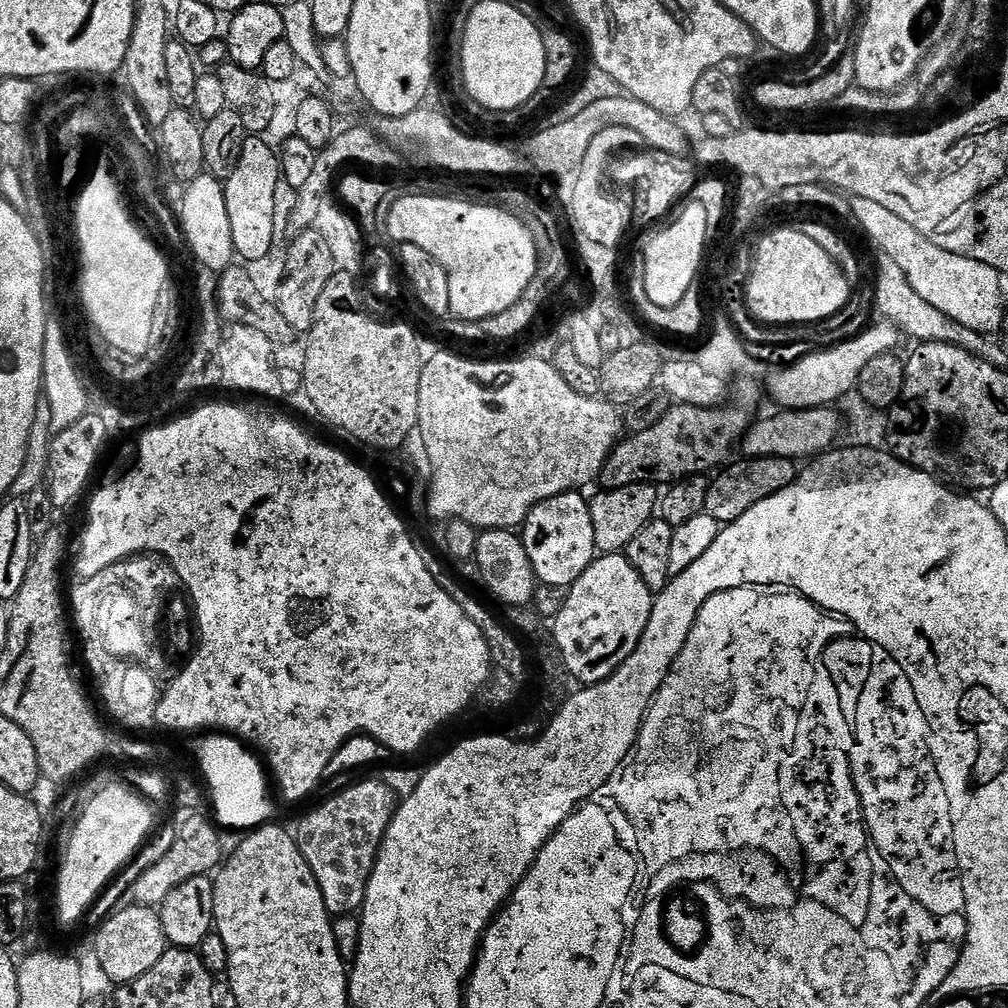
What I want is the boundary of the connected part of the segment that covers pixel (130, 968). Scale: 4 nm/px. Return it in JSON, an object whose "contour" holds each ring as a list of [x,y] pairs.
{"contour":[[[128,904],[114,913],[100,928],[92,947],[96,950],[100,965],[113,985],[129,984],[154,968],[158,959],[168,949],[165,932],[157,909]]]}

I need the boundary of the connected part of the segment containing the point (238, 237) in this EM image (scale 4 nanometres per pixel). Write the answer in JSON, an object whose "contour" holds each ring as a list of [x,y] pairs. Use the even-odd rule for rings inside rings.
{"contour":[[[264,138],[245,139],[242,146],[242,158],[238,158],[238,166],[234,166],[234,174],[223,181],[224,197],[226,198],[226,214],[230,214],[230,234],[234,238],[234,250],[241,261],[251,262],[265,259],[274,240],[274,212],[278,203],[276,191],[282,188],[280,175],[280,158],[275,147],[264,141]]]}

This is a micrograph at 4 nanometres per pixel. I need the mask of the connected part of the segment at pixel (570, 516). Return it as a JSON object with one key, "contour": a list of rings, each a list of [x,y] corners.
{"contour":[[[579,491],[558,494],[546,502],[532,508],[532,513],[525,518],[522,525],[522,537],[530,562],[533,564],[533,572],[541,585],[550,587],[571,588],[572,583],[591,566],[598,553],[594,542],[594,522],[590,518],[588,509],[589,501],[583,500]]]}

